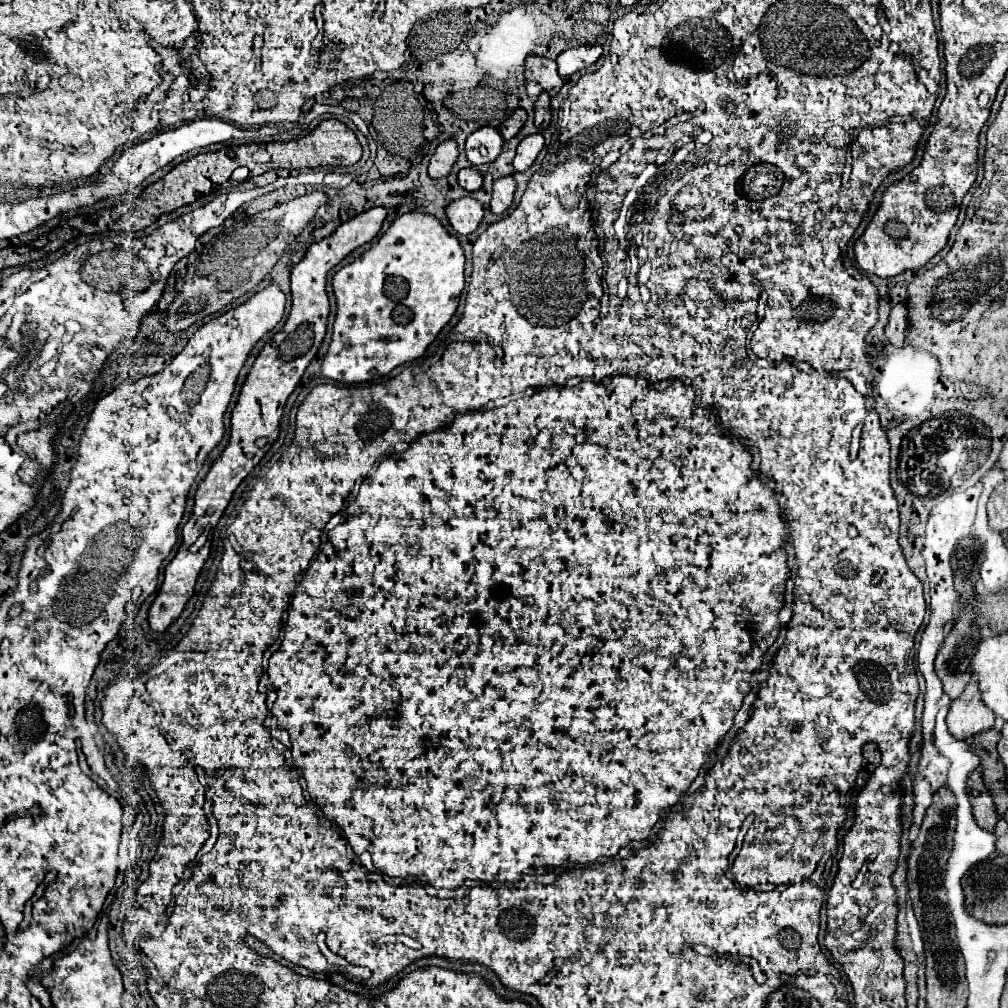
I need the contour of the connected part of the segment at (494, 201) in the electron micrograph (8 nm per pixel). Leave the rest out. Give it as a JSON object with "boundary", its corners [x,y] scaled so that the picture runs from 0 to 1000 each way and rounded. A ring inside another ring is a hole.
{"boundary":[[[507,174],[493,178],[489,182],[489,191],[487,191],[487,209],[491,213],[501,211],[509,201],[509,191],[511,191],[511,178]]]}

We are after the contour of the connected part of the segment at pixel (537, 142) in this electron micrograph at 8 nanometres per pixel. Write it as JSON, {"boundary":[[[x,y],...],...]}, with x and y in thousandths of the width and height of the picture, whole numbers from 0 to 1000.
{"boundary":[[[531,132],[531,134],[523,134],[521,138],[517,138],[515,146],[513,146],[513,154],[509,158],[509,166],[511,170],[521,170],[529,164],[529,160],[533,158],[535,150],[539,146],[539,134]]]}

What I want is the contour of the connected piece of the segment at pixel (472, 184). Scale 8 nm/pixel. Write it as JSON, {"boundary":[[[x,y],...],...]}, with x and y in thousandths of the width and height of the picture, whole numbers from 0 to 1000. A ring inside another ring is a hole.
{"boundary":[[[465,166],[465,168],[457,168],[457,170],[455,170],[453,180],[455,180],[455,184],[457,184],[459,188],[463,188],[463,189],[473,189],[473,188],[477,186],[477,182],[479,182],[479,176],[477,176],[477,172],[475,172],[473,168]]]}

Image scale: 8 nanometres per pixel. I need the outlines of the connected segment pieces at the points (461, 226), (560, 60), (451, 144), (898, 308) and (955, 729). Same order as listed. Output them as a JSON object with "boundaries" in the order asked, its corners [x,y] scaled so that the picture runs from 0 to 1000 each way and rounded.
{"boundaries":[[[[459,195],[453,199],[447,199],[441,207],[443,217],[447,221],[447,225],[457,231],[457,233],[465,233],[473,227],[473,223],[479,217],[479,203],[469,197],[469,195]]],[[[578,45],[578,47],[568,47],[568,49],[559,51],[551,59],[555,74],[563,76],[563,74],[568,74],[570,70],[578,70],[580,66],[588,64],[596,53],[598,53],[596,45]]],[[[439,140],[434,144],[428,160],[426,160],[426,174],[430,178],[438,178],[438,176],[443,176],[449,162],[453,160],[453,142],[451,140]]],[[[890,301],[884,307],[882,318],[878,322],[878,334],[884,342],[888,344],[896,344],[898,338],[898,328],[900,328],[900,305],[898,301]]],[[[963,676],[955,689],[943,697],[939,707],[939,721],[947,733],[961,733],[973,725],[983,723],[987,709],[975,699],[969,678]]]]}

